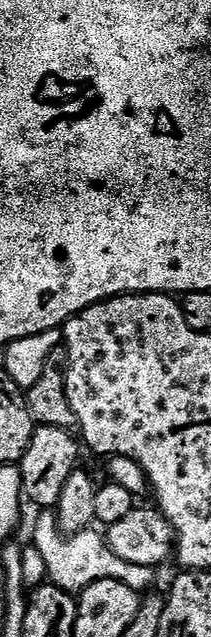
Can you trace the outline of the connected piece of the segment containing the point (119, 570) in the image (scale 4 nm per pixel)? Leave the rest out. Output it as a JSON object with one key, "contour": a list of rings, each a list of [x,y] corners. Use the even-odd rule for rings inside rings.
{"contour":[[[43,511],[34,526],[34,540],[32,546],[43,555],[44,564],[48,567],[47,579],[71,594],[80,594],[84,589],[96,581],[114,580],[128,586],[133,592],[149,591],[156,582],[155,569],[135,566],[111,554],[105,537],[89,528],[82,532],[67,534],[58,524],[57,515],[51,511]]]}

